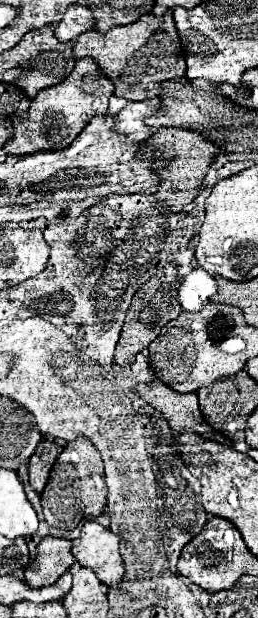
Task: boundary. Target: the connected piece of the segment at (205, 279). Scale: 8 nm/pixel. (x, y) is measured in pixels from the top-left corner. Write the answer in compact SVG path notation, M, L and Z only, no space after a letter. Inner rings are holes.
M196 268L184 276L178 288L178 300L184 310L200 312L216 292L218 292L216 280L206 270Z

